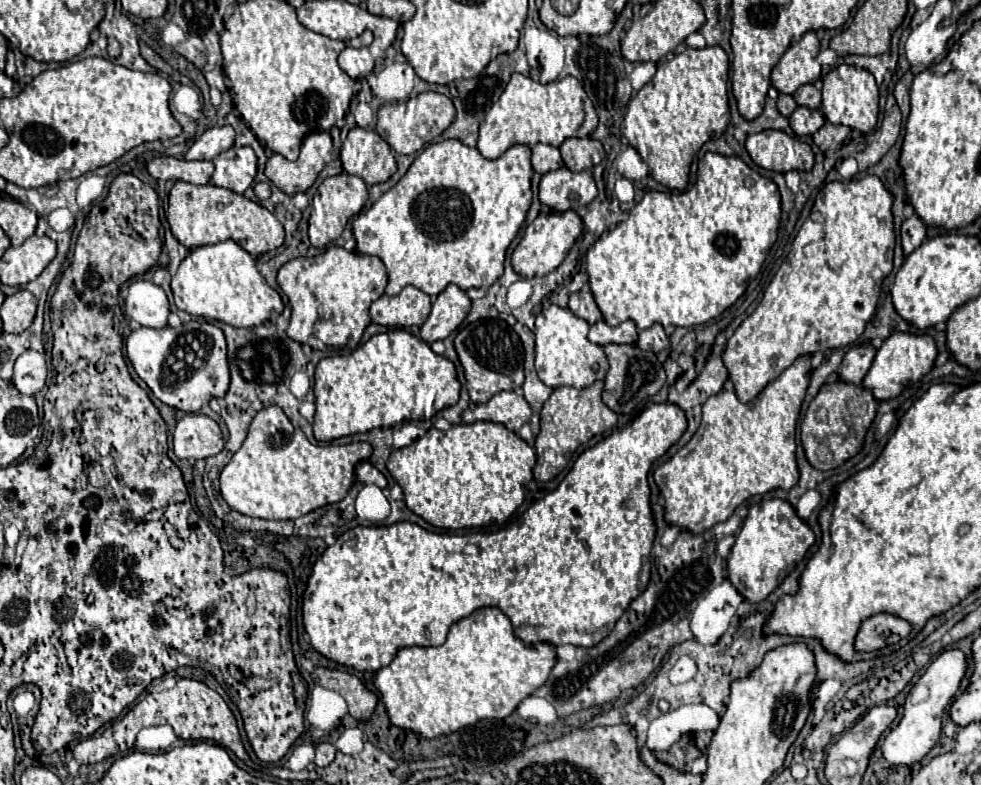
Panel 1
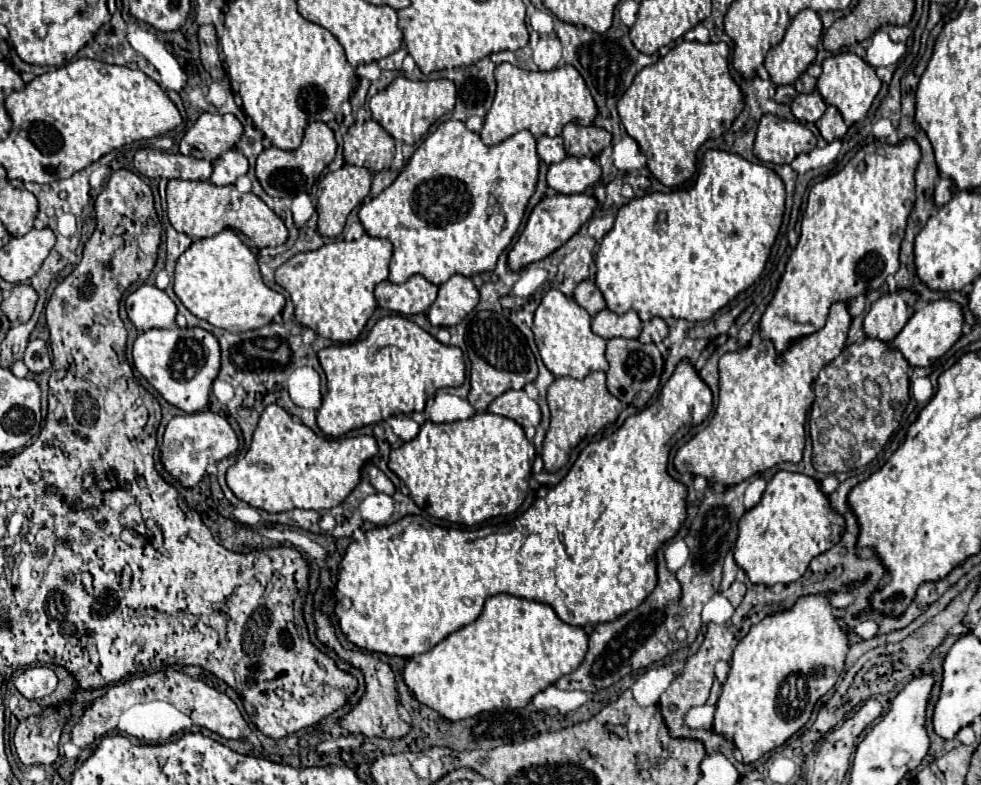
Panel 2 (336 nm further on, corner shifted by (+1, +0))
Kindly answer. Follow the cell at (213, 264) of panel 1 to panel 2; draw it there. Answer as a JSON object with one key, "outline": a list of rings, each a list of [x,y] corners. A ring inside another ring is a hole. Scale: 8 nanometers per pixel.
{"outline":[[[233,230],[195,240],[177,260],[175,294],[197,318],[227,332],[247,332],[269,324],[285,306],[283,294],[265,286],[255,254]]]}

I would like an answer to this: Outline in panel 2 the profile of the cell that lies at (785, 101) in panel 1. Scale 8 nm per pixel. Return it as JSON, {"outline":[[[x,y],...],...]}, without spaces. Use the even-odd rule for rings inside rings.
{"outline":[[[779,86],[779,88],[777,88],[775,100],[777,100],[779,104],[791,104],[795,98],[797,98],[797,90],[795,90],[793,86]]]}

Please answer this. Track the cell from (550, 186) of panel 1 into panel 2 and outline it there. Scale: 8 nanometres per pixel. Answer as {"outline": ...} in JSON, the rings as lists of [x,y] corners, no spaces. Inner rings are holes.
{"outline":[[[567,156],[563,162],[549,166],[547,184],[559,194],[583,194],[601,178],[601,168],[591,158]]]}

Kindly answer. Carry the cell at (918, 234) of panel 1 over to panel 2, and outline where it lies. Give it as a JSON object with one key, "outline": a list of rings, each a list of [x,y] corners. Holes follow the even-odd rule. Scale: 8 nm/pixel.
{"outline":[[[939,178],[937,186],[935,186],[935,194],[933,194],[933,202],[937,208],[941,208],[943,204],[947,204],[951,200],[953,192],[951,192],[951,180],[949,178]]]}

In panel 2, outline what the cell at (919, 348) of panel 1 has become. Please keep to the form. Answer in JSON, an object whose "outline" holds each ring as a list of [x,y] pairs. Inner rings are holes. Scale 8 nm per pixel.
{"outline":[[[937,300],[927,304],[925,308],[917,310],[903,330],[895,336],[891,346],[903,354],[903,358],[909,362],[909,366],[931,366],[937,358],[941,358],[961,336],[961,326],[963,326],[963,314],[961,306],[951,302],[951,300]]]}

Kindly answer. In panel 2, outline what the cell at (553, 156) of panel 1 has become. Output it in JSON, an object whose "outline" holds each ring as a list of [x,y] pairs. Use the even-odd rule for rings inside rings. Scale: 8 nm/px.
{"outline":[[[549,136],[539,138],[539,140],[537,140],[537,154],[539,154],[539,158],[541,158],[547,166],[557,164],[557,162],[561,162],[561,160],[567,156],[567,152],[565,152],[565,148],[563,148],[563,140],[561,140],[559,136],[557,136],[557,138],[549,138]]]}

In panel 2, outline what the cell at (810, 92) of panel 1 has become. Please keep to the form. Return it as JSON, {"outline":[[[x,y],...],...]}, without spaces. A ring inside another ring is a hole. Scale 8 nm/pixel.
{"outline":[[[807,72],[799,76],[799,80],[795,82],[795,90],[801,92],[801,94],[813,94],[815,92],[815,86],[817,86],[817,80],[811,78]]]}

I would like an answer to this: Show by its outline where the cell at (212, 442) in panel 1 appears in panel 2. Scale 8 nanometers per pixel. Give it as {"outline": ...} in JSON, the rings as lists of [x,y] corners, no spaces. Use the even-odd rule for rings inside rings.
{"outline":[[[211,410],[183,414],[183,416],[175,416],[165,428],[165,436],[161,444],[161,462],[165,470],[171,472],[183,486],[195,486],[203,478],[209,466],[233,454],[237,446],[239,440],[223,416]]]}

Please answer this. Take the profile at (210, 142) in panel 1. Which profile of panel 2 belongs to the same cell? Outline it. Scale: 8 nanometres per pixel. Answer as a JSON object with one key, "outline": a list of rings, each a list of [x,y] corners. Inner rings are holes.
{"outline":[[[201,114],[199,120],[187,130],[179,148],[181,154],[215,160],[223,152],[231,150],[243,134],[241,122],[233,114]]]}

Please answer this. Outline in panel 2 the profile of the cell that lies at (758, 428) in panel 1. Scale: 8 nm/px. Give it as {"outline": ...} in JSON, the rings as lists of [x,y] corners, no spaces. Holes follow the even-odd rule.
{"outline":[[[833,304],[827,324],[815,332],[813,336],[797,340],[789,352],[783,354],[783,362],[777,364],[777,352],[769,340],[763,340],[757,348],[745,348],[741,352],[727,352],[719,360],[719,404],[709,420],[709,424],[697,432],[687,444],[683,444],[675,458],[673,468],[677,472],[689,472],[693,476],[703,476],[711,486],[735,486],[745,478],[753,478],[781,462],[801,462],[803,446],[805,446],[805,418],[813,404],[813,382],[817,380],[821,368],[825,368],[833,358],[841,354],[847,340],[847,330],[851,324],[851,316],[845,304]]]}

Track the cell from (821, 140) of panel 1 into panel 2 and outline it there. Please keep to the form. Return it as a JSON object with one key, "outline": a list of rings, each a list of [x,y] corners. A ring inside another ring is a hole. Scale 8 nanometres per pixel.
{"outline":[[[827,106],[825,114],[815,122],[815,126],[819,128],[821,136],[831,142],[831,140],[837,140],[837,138],[843,138],[845,132],[847,132],[847,126],[839,114],[839,110],[835,106]]]}

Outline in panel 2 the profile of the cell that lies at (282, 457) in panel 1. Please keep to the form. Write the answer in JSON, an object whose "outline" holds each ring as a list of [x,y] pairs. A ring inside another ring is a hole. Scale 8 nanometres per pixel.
{"outline":[[[269,404],[259,418],[247,454],[227,470],[227,484],[239,500],[265,512],[333,508],[357,486],[363,464],[375,454],[377,442],[373,436],[317,436],[305,424],[297,424],[285,408]]]}

